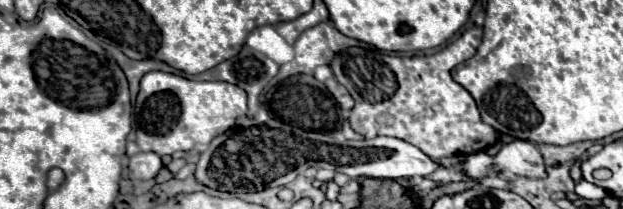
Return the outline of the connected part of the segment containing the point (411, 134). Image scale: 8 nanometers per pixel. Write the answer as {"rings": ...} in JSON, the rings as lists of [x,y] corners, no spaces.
{"rings":[[[471,25],[453,43],[449,43],[447,47],[443,47],[439,53],[433,53],[433,55],[411,55],[411,57],[389,55],[375,47],[347,47],[339,51],[331,59],[329,67],[335,79],[343,87],[347,87],[347,91],[355,99],[355,107],[351,109],[351,115],[349,115],[351,129],[367,139],[373,139],[377,135],[387,135],[387,137],[409,141],[431,159],[441,159],[441,157],[451,157],[451,155],[469,155],[469,153],[477,153],[491,147],[497,141],[497,131],[481,121],[479,111],[469,91],[465,91],[459,83],[451,79],[451,69],[475,55],[481,43],[481,37],[483,37],[483,29],[477,25]]]}

